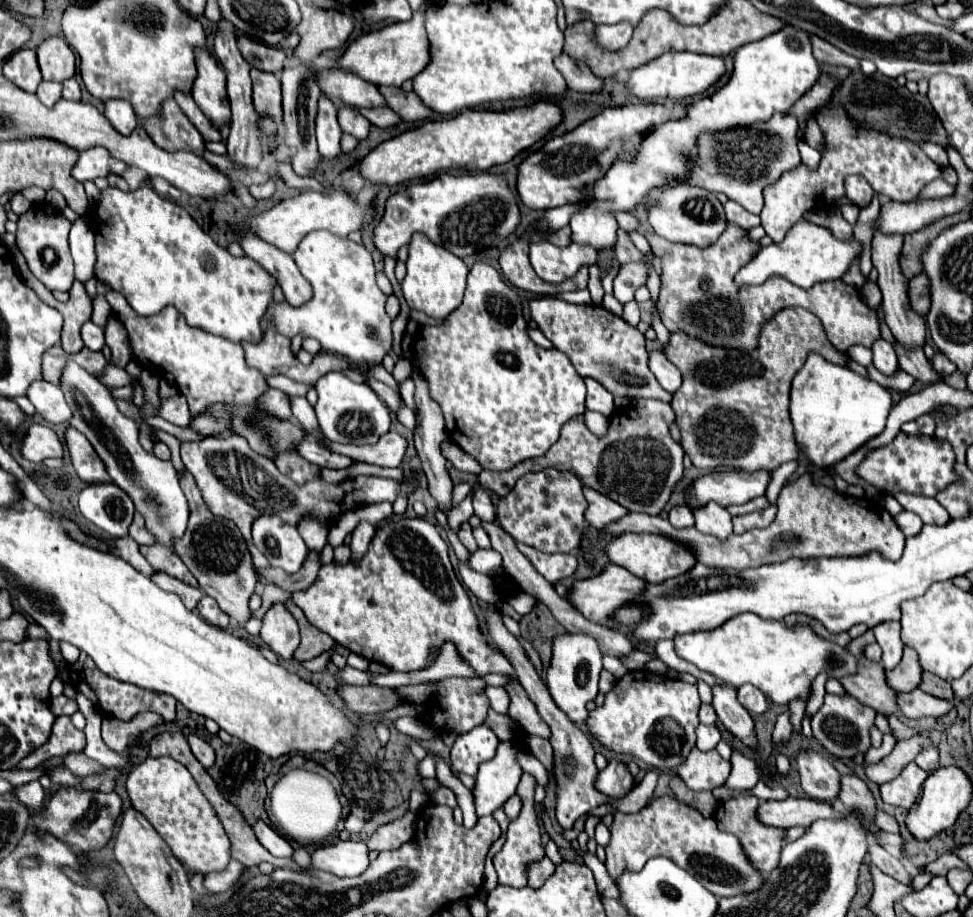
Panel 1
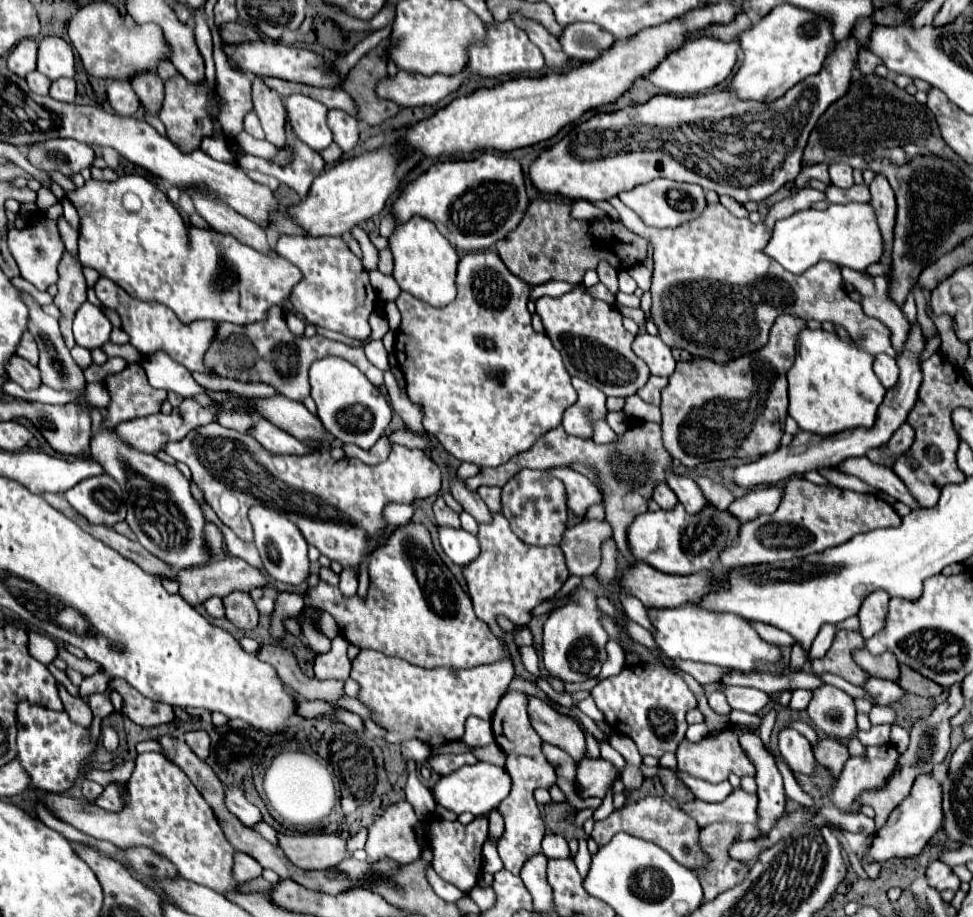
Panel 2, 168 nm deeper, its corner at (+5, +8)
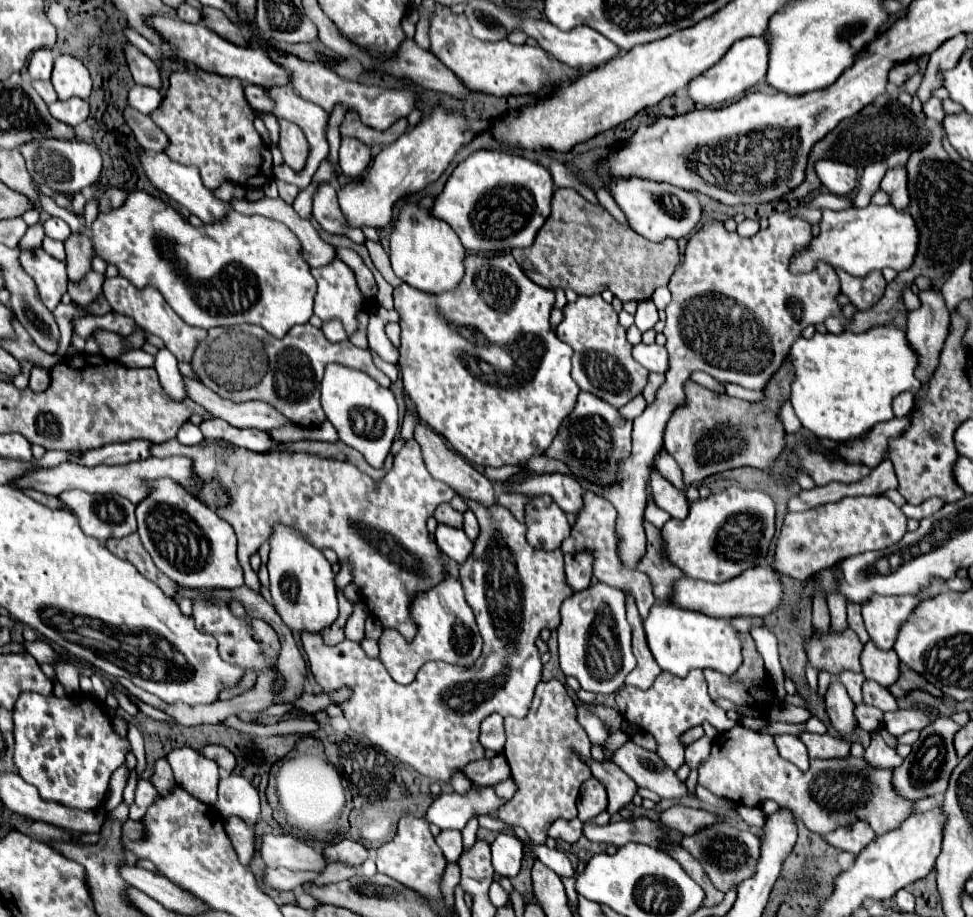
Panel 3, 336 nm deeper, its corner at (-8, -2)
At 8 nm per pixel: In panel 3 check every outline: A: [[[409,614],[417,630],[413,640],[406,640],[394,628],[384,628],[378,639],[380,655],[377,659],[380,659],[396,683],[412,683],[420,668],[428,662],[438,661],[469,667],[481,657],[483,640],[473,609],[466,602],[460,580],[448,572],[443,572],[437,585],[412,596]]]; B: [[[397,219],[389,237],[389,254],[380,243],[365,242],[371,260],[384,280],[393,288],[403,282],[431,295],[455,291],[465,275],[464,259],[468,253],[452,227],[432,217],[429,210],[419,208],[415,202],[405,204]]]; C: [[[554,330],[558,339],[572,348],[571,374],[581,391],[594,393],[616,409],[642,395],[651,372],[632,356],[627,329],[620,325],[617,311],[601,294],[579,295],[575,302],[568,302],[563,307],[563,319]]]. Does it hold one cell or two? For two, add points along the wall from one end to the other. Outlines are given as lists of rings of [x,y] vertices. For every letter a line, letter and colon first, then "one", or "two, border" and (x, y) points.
A: one
B: two, border (389, 254), (391, 269), (403, 281)
C: one

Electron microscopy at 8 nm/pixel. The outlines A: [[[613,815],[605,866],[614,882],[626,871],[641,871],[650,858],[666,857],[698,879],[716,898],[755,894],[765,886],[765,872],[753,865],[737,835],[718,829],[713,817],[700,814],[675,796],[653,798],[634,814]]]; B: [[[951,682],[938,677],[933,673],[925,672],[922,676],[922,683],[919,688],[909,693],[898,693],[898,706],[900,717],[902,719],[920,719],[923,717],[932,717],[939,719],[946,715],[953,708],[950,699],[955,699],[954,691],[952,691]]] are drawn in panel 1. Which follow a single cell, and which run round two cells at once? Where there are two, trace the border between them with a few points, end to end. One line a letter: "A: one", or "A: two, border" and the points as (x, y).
A: one
B: two, border (919, 688), (934, 695), (949, 701)

